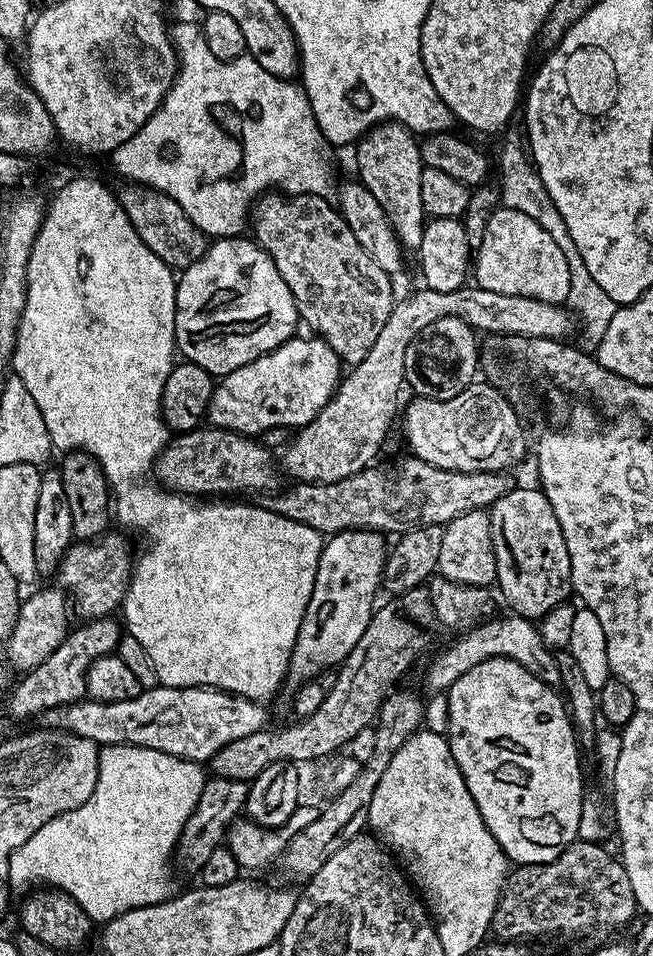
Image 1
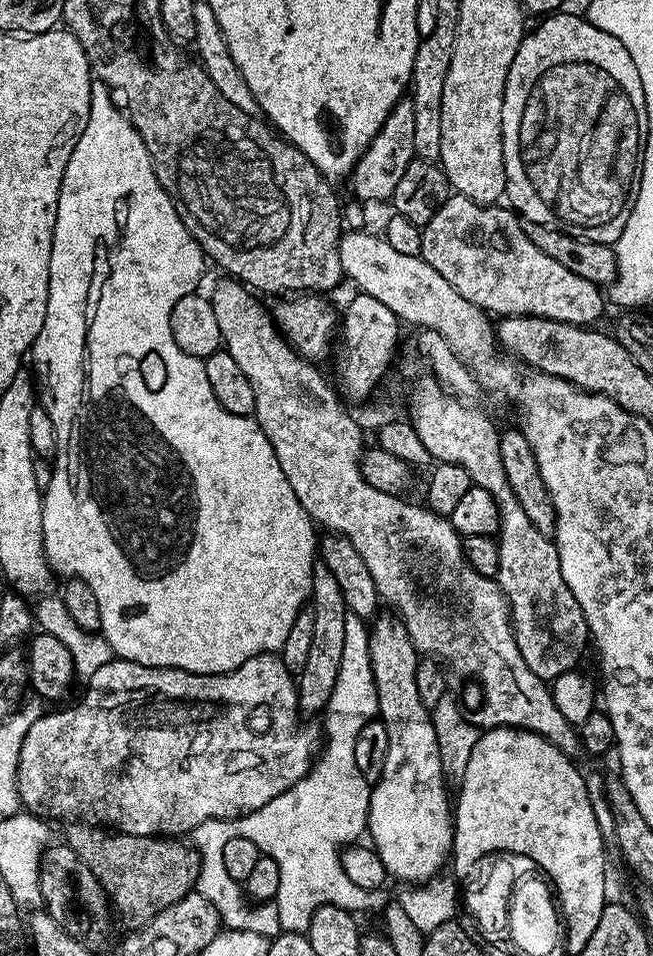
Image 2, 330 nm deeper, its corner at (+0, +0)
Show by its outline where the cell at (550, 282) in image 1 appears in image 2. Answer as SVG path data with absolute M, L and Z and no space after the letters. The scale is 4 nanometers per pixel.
M449 195L438 214L423 225L420 255L462 298L493 317L537 316L563 324L595 325L592 323L606 309L601 285L578 278L578 274L542 254L524 233L521 217L511 207L500 207Z

